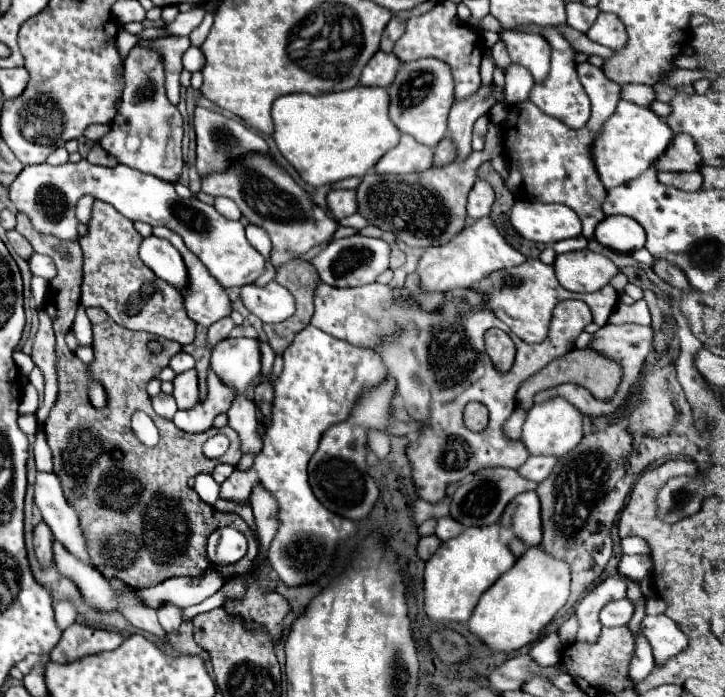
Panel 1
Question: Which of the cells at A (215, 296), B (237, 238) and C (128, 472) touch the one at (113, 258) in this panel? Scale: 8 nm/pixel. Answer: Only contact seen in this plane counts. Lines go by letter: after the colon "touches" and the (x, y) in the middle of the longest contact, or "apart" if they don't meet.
A: touches (186, 311)
B: touches (115, 209)
C: touches (133, 329)

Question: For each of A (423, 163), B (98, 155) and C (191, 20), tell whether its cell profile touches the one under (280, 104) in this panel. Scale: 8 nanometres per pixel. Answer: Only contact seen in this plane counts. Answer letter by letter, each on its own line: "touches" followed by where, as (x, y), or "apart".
A: touches (388, 150)
B: apart
C: apart

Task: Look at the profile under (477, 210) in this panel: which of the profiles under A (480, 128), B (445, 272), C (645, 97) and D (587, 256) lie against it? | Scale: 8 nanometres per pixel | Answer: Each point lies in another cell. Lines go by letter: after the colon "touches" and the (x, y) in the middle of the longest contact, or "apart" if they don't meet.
A: apart
B: touches (480, 218)
C: apart
D: apart

